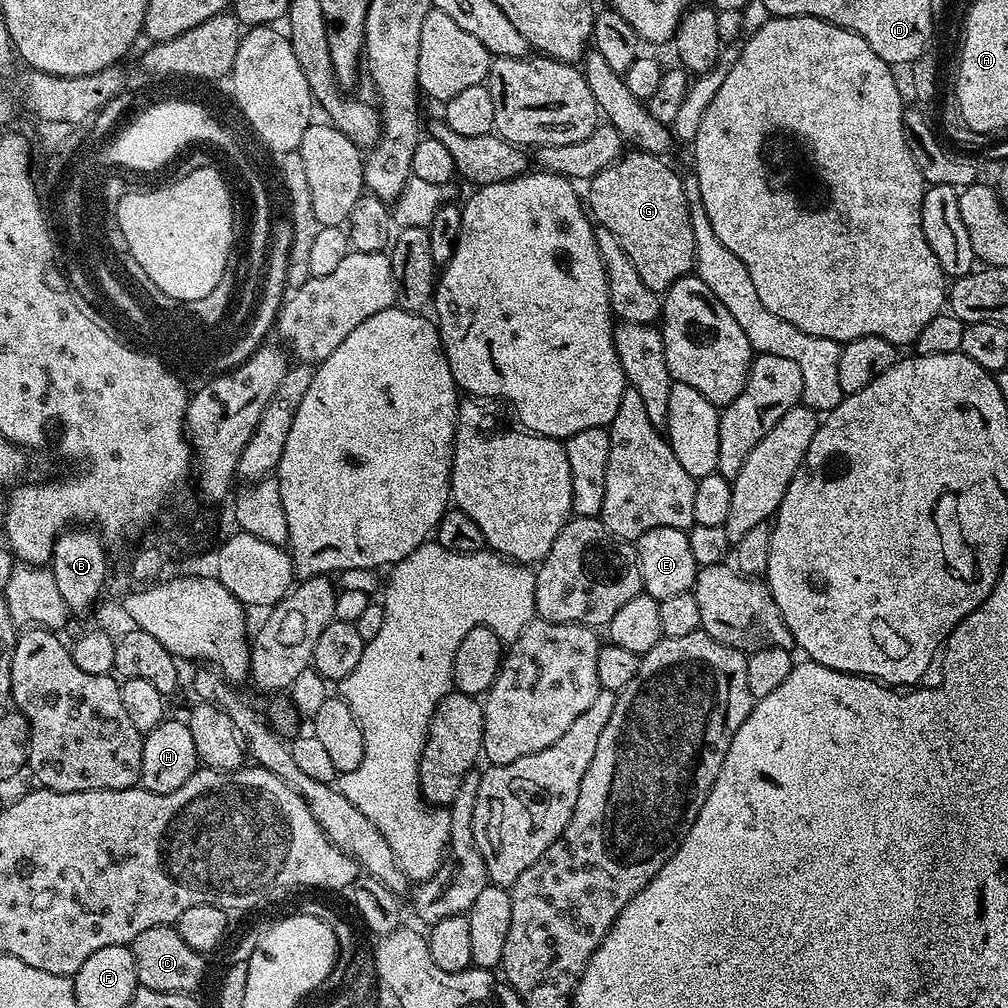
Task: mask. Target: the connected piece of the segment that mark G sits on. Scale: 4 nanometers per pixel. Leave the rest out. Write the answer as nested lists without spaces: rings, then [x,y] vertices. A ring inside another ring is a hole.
[[[639,150],[629,151],[627,154],[621,155],[615,164],[610,164],[603,168],[602,171],[595,176],[594,179],[587,181],[588,200],[586,196],[586,208],[590,213],[591,219],[597,225],[606,230],[610,230],[610,234],[614,234],[614,238],[618,238],[618,246],[622,246],[622,250],[626,254],[626,258],[630,258],[630,262],[634,262],[634,270],[638,270],[638,278],[642,278],[642,282],[646,282],[646,286],[650,290],[654,290],[657,294],[667,292],[669,286],[678,278],[689,275],[693,271],[696,262],[696,247],[694,246],[694,230],[690,222],[690,210],[686,206],[686,194],[684,193],[684,182],[681,173],[676,173],[668,164],[663,164],[659,155],[651,152],[642,152]]]

